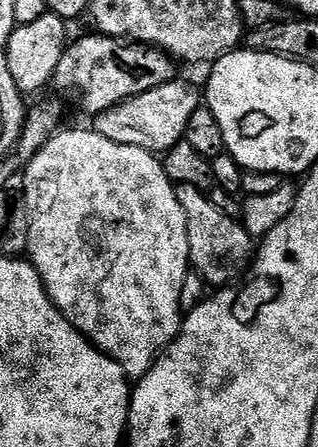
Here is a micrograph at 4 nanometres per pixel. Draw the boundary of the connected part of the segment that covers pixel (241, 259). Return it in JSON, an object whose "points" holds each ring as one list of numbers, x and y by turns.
{"points":[[177,187,177,201,185,214,187,245,192,270,202,284,220,289,244,276,254,254,255,239,249,235,236,218,233,219,216,207,200,187]]}

